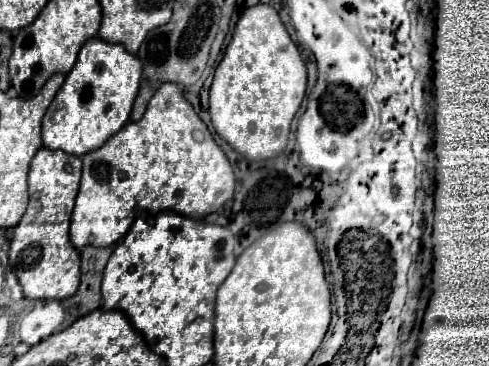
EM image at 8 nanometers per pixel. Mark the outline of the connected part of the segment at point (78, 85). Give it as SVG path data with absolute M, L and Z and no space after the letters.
M91 38L79 52L73 70L65 76L51 108L43 116L43 146L83 156L101 148L129 120L141 80L141 62L135 54L125 52L121 44L107 44Z

